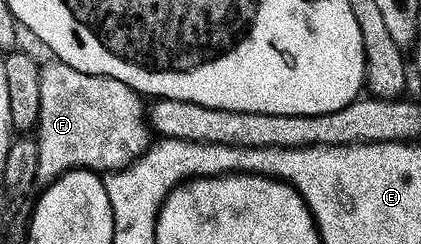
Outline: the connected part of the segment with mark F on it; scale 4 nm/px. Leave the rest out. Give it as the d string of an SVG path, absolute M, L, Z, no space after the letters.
M109 79L108 91L104 88L84 88L78 82L70 88L41 87L39 92L40 106L36 123L36 141L38 143L38 176L48 182L70 170L84 169L93 173L109 174L123 170L132 165L146 149L142 140L142 102L143 99L135 90L122 86Z

